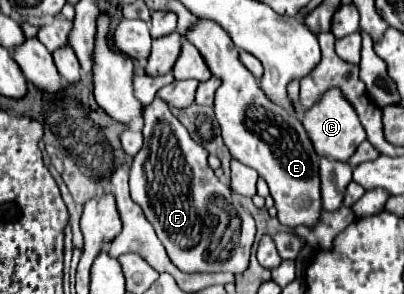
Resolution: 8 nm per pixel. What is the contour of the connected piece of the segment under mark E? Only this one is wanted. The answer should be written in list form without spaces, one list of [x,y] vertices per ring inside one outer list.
[[[198,20],[198,24],[186,34],[202,58],[206,60],[212,76],[222,80],[216,90],[214,112],[218,114],[218,124],[222,130],[224,144],[228,146],[232,158],[254,168],[260,178],[266,180],[270,194],[274,198],[278,220],[296,228],[300,224],[314,226],[322,204],[320,204],[320,178],[318,178],[318,154],[302,126],[302,120],[286,108],[278,108],[256,84],[256,78],[246,72],[246,66],[238,60],[238,48],[218,24],[210,20]]]

